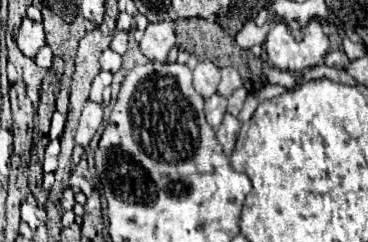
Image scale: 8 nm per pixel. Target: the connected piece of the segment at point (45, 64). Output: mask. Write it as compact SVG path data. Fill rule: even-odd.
M43 46L43 48L39 50L39 54L35 56L35 64L41 66L41 68L49 68L51 62L53 62L53 52L51 52L49 46Z

